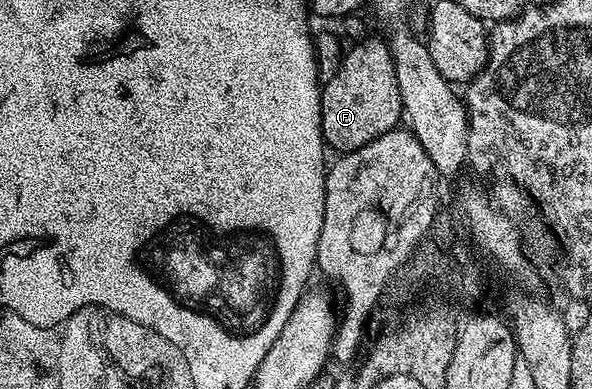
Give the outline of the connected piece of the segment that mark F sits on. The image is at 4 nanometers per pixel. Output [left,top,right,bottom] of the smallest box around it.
[321,37,402,152]

